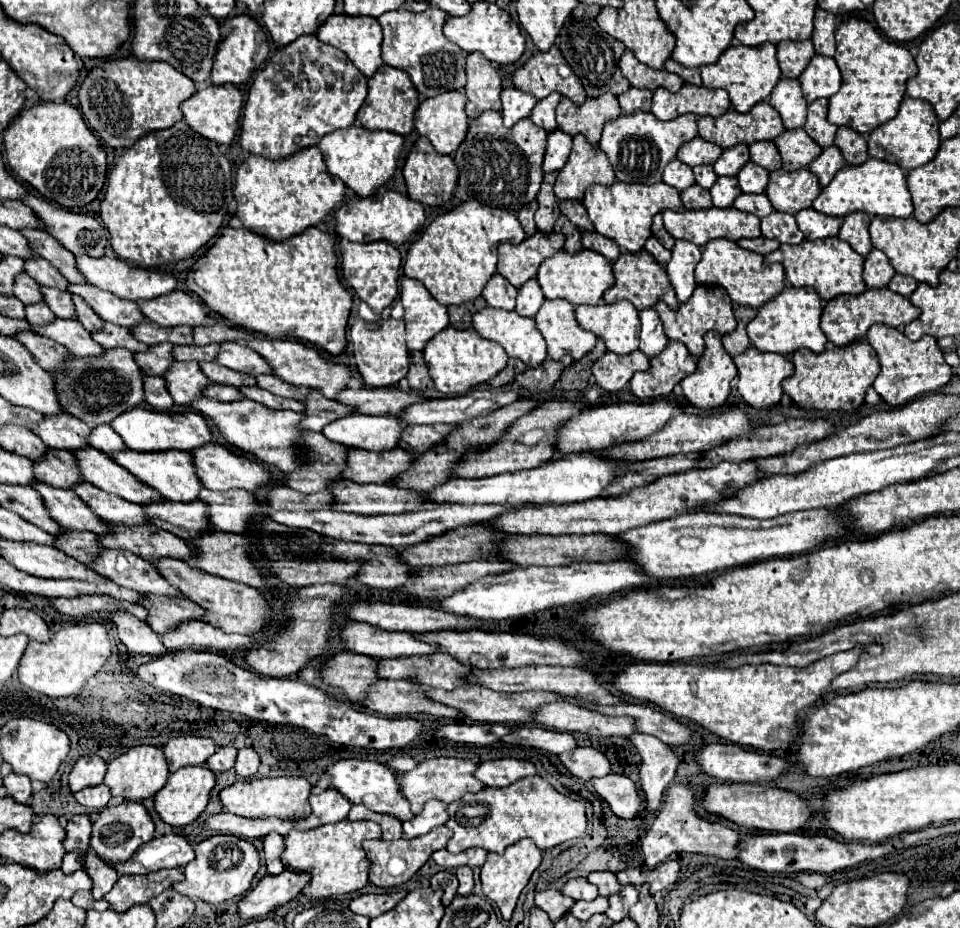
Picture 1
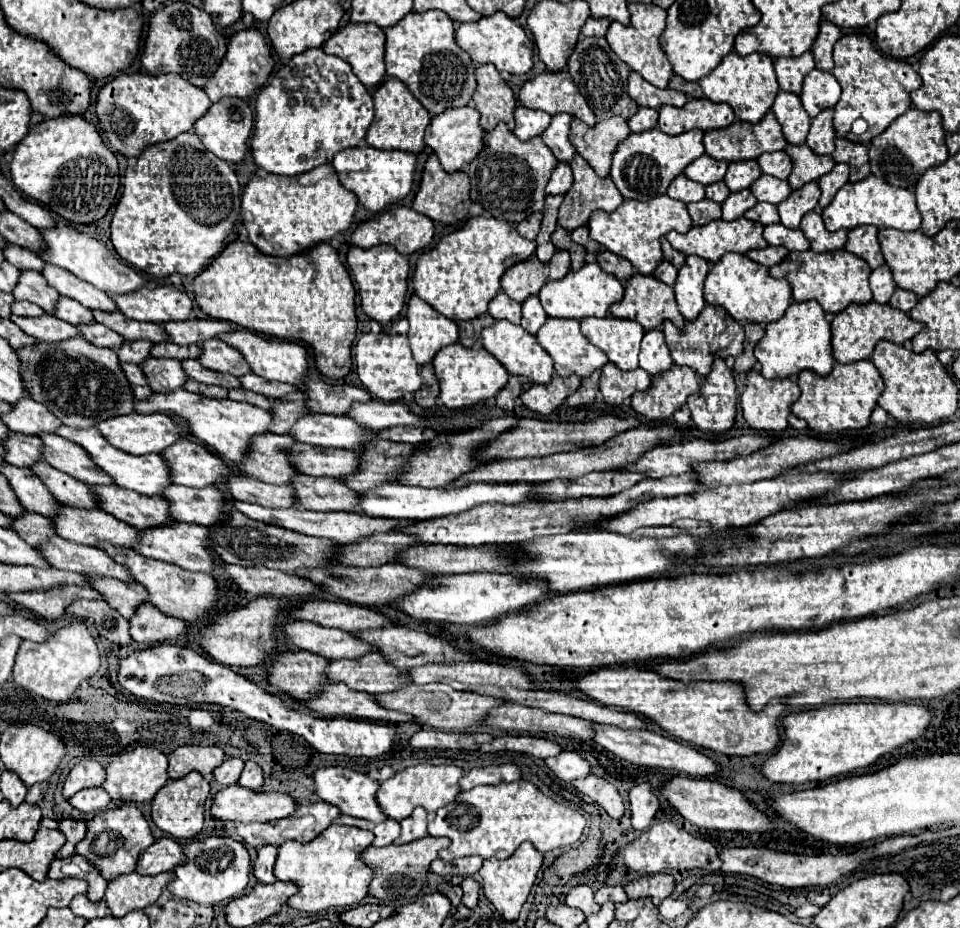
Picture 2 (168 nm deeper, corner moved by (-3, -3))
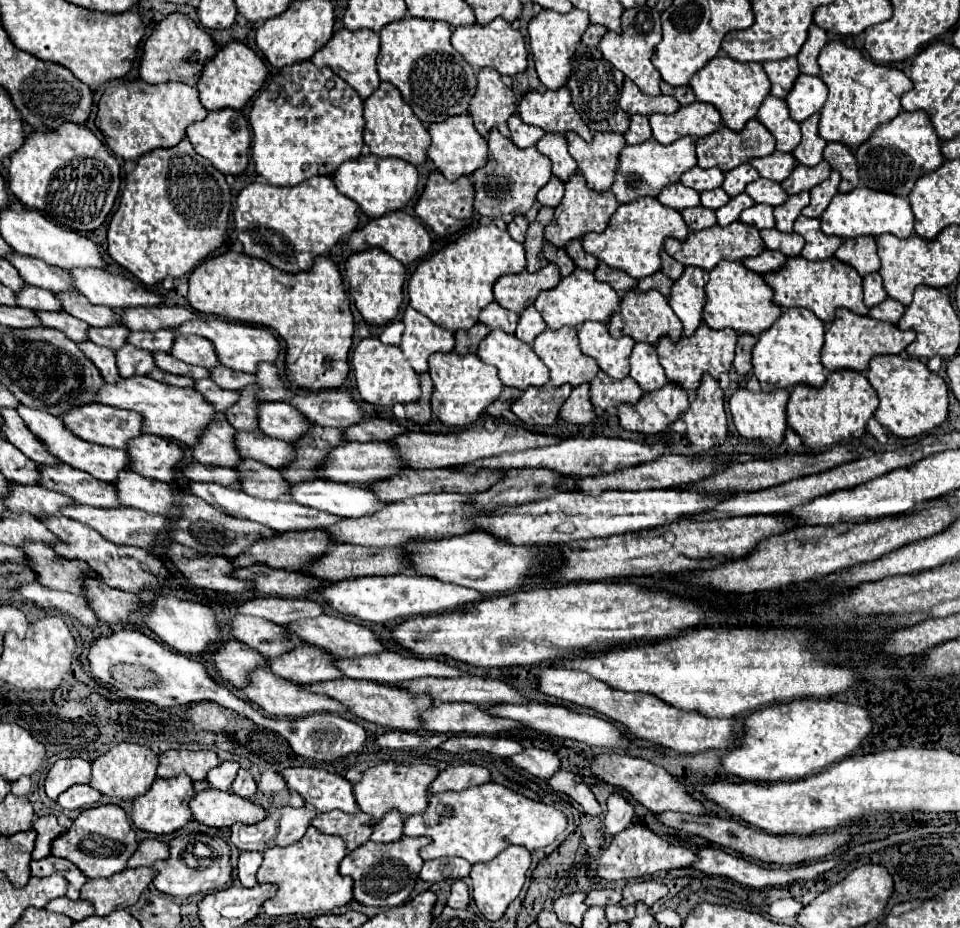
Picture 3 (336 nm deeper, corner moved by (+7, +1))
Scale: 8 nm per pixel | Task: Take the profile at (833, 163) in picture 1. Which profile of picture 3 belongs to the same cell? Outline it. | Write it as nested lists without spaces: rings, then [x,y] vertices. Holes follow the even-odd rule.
[[[833,171],[831,177],[829,177],[825,183],[813,187],[813,191],[811,191],[811,203],[803,209],[803,215],[805,215],[805,217],[819,219],[821,213],[823,213],[823,211],[827,209],[827,205],[831,203],[833,195],[837,193],[837,189],[839,189],[839,181],[841,181],[839,175]]]

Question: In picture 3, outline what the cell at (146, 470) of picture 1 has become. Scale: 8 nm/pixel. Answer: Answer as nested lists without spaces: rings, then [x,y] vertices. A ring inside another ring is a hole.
[[[19,405],[17,407],[17,413],[21,415],[21,419],[25,421],[25,425],[29,427],[29,431],[33,431],[33,435],[45,445],[45,449],[57,457],[61,463],[67,463],[75,469],[81,469],[81,471],[87,471],[91,473],[95,479],[99,481],[107,481],[111,483],[113,479],[117,479],[117,475],[121,471],[127,469],[129,465],[129,455],[123,451],[123,449],[111,449],[111,447],[97,447],[93,443],[85,443],[83,439],[77,439],[75,435],[69,435],[65,431],[65,427],[61,427],[61,419],[49,415],[49,413],[43,413],[43,411],[37,411],[37,409],[29,409],[25,405]]]

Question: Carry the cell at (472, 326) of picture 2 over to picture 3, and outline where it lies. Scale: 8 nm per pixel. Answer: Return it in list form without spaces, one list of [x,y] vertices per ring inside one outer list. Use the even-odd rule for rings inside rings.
[[[477,323],[475,327],[467,329],[467,331],[457,331],[455,333],[455,353],[459,355],[475,355],[477,347],[481,343],[481,339],[491,333],[483,323]]]

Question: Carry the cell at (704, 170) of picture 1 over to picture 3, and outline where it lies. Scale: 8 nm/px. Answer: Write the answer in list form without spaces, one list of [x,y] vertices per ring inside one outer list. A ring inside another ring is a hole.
[[[721,187],[717,191],[701,193],[701,205],[707,207],[707,209],[713,209],[713,211],[717,211],[723,205],[727,205],[727,201],[729,201],[729,195]]]

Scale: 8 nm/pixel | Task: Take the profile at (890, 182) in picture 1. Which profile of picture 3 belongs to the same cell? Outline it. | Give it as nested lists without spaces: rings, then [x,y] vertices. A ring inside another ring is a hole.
[[[857,187],[849,195],[837,193],[821,215],[821,229],[825,231],[825,235],[837,235],[841,239],[857,239],[863,235],[879,237],[883,233],[891,233],[899,239],[907,239],[913,235],[913,225],[915,225],[915,217],[905,197],[885,195],[881,191],[873,191],[867,187]]]

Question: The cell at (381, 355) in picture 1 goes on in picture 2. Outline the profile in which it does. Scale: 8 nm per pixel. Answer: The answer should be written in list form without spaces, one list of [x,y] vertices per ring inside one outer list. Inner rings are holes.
[[[371,331],[363,333],[355,345],[355,361],[359,381],[379,401],[399,401],[405,393],[417,391],[423,383],[417,363],[411,359],[411,349],[405,335],[389,335],[385,331],[377,335]]]

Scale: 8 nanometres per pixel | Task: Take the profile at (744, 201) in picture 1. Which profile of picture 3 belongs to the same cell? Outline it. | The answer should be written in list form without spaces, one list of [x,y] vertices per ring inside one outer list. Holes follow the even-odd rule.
[[[753,205],[749,211],[743,211],[743,213],[741,213],[741,223],[753,225],[753,227],[757,227],[757,229],[773,229],[773,227],[775,227],[773,207]]]

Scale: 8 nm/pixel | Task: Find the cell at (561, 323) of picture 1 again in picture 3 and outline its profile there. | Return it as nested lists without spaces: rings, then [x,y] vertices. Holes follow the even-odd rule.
[[[565,327],[565,331],[545,329],[535,339],[533,349],[537,357],[549,367],[553,387],[561,387],[565,383],[579,387],[583,383],[591,383],[599,373],[595,359],[581,355],[577,331],[573,327]]]

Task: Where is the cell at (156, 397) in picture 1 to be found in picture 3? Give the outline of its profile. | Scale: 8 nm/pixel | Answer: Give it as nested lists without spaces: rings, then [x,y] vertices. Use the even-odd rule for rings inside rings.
[[[85,341],[85,343],[79,343],[79,349],[83,351],[83,355],[87,359],[93,361],[93,365],[99,369],[101,377],[107,381],[107,383],[113,383],[117,379],[121,379],[117,375],[117,365],[115,365],[115,359],[113,359],[113,351],[111,349],[105,349],[105,347],[99,347],[91,341]]]

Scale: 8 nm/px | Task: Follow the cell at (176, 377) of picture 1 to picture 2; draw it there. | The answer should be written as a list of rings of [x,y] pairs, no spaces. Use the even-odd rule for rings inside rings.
[[[147,359],[143,365],[143,373],[157,393],[173,393],[175,389],[181,389],[187,381],[187,373],[183,371],[183,365],[179,359]]]

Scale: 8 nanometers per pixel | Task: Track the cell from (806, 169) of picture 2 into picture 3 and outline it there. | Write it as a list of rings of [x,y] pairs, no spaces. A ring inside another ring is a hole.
[[[821,161],[817,167],[801,167],[797,163],[797,167],[793,169],[793,175],[789,179],[785,179],[785,183],[781,183],[781,187],[789,195],[797,195],[801,191],[809,191],[815,185],[823,183],[825,179],[829,179],[829,175],[831,175],[831,167],[825,161]]]

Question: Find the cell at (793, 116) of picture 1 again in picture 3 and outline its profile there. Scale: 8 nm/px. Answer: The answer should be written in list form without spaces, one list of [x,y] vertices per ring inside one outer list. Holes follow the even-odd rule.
[[[769,95],[757,113],[757,119],[773,133],[773,137],[777,139],[777,151],[781,153],[791,153],[799,141],[801,141],[801,131],[799,131],[799,123],[793,121],[789,117],[787,111],[787,103],[785,99],[777,99],[773,95]]]

